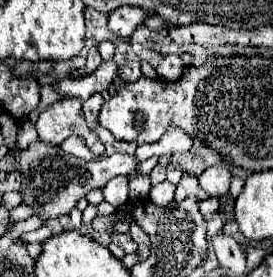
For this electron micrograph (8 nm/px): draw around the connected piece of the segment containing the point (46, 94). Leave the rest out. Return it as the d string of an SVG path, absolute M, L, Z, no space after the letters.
M44 85L44 87L40 89L40 103L38 103L38 107L34 109L34 113L32 113L32 119L34 119L34 117L38 117L38 113L40 113L40 111L44 111L44 109L46 109L50 103L54 103L56 99L60 99L60 95L56 95L52 87Z

